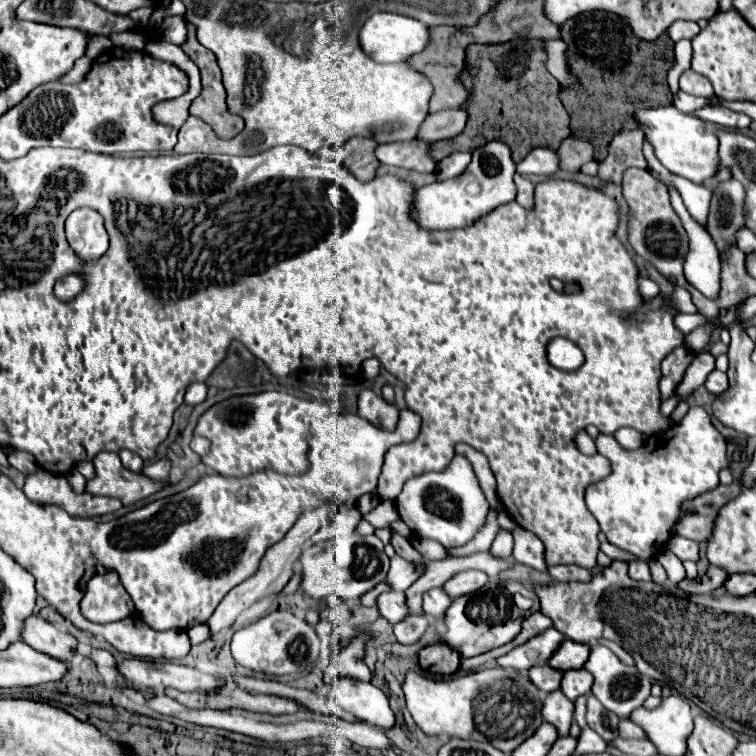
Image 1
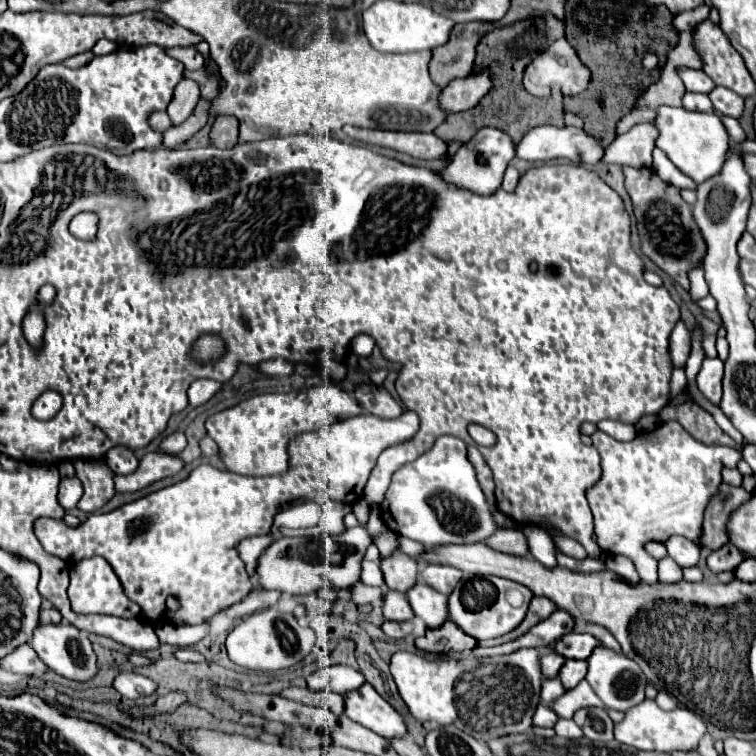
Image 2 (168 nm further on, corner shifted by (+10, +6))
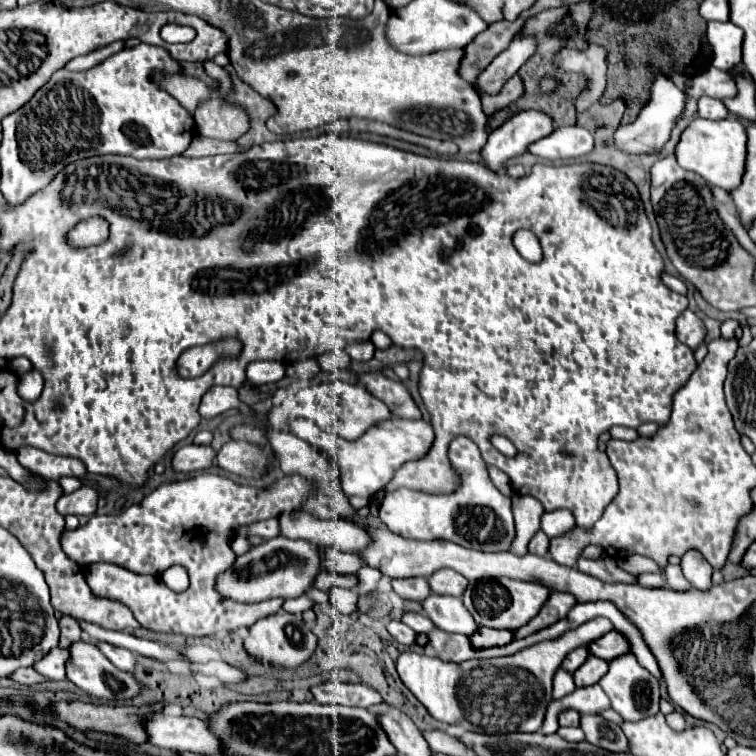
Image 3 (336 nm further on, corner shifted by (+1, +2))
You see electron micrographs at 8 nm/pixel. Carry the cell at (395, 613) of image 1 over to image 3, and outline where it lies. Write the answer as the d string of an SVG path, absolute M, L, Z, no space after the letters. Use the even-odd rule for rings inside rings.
M406 612L406 614L402 616L402 622L408 624L408 626L410 626L414 632L418 632L418 634L428 634L430 630L436 628L434 622L432 622L426 614L416 614L416 612Z

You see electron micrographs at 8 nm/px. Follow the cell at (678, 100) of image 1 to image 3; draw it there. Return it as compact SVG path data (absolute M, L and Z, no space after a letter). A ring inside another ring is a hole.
M702 96L698 100L698 116L700 118L708 118L708 120L724 120L728 118L728 110L722 104L722 100L710 98L710 96Z

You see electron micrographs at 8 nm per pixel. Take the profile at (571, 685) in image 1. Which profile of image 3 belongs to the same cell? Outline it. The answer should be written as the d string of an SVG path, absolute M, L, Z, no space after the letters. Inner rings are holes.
M592 654L588 660L574 672L574 682L576 686L592 686L596 684L608 670L608 662L602 658L594 658Z

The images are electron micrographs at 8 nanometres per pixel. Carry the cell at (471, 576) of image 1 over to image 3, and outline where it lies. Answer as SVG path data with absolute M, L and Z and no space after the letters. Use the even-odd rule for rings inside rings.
M448 568L434 572L428 578L428 582L434 594L448 594L448 596L460 596L468 586L468 580L462 574Z

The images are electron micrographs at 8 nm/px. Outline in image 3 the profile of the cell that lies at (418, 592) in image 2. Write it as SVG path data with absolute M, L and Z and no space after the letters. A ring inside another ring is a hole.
M430 596L422 602L428 618L436 624L436 628L450 632L450 634L474 634L478 630L478 624L474 618L470 618L470 612L464 608L460 598L450 596Z

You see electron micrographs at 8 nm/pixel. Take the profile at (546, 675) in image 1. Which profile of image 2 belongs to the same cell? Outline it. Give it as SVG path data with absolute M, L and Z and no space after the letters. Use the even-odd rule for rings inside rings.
M545 652L541 656L541 674L545 678L555 678L557 672L559 672L559 668L563 666L563 662L565 662L563 656L559 656L555 652Z

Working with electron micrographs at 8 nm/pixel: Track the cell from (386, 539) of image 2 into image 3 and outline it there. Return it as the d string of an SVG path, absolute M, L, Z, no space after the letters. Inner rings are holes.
M360 568L356 572L356 576L358 576L358 594L360 596L370 594L376 588L378 580L380 580L380 572L378 570L370 570L370 568Z

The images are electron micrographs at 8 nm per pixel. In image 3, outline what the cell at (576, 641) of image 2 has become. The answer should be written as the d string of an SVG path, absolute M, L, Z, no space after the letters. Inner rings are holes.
M612 630L610 634L604 634L602 638L590 642L588 648L590 648L590 654L594 654L594 656L604 658L604 660L610 662L610 660L614 660L614 658L630 652L630 642L622 634L618 634L616 630Z

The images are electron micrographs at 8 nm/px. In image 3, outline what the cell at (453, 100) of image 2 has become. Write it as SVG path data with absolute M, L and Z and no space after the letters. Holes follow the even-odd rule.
M534 36L514 38L512 44L502 54L498 54L498 58L494 58L494 62L480 74L476 90L488 92L488 94L500 92L500 88L506 84L506 80L512 78L520 70L520 66L530 56L534 56L534 52L536 52Z

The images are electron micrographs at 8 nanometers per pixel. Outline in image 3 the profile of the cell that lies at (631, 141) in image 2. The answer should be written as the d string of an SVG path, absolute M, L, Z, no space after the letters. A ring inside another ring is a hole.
M710 66L708 70L704 70L702 74L692 78L690 88L686 90L688 102L686 102L686 110L682 114L682 118L694 114L696 110L696 102L700 96L712 96L712 98L734 98L738 94L734 78L728 72L722 72L714 66Z

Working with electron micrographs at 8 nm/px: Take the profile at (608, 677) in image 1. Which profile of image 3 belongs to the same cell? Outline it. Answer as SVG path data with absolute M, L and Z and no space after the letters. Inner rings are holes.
M632 652L624 654L622 658L614 658L614 662L610 662L610 670L600 680L600 686L610 698L612 708L628 722L638 722L642 718L648 718L660 712L658 708L660 706L660 682L646 668L638 664Z

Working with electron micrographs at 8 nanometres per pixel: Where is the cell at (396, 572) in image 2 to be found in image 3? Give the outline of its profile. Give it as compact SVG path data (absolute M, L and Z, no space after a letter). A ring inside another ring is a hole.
M402 578L402 580L392 580L392 588L398 596L406 598L406 600L416 600L422 602L426 600L432 590L428 586L426 578Z

